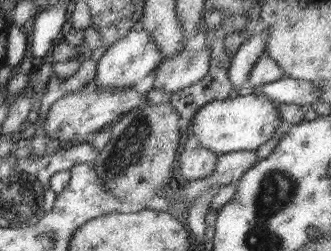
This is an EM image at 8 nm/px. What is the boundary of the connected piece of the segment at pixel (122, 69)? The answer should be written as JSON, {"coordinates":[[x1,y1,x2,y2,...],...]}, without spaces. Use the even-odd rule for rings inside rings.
{"coordinates":[[138,21,123,38,106,48,106,53,97,61,94,83,100,90,133,87,139,80,143,80,145,76,156,70,157,65,164,60,161,53]]}

